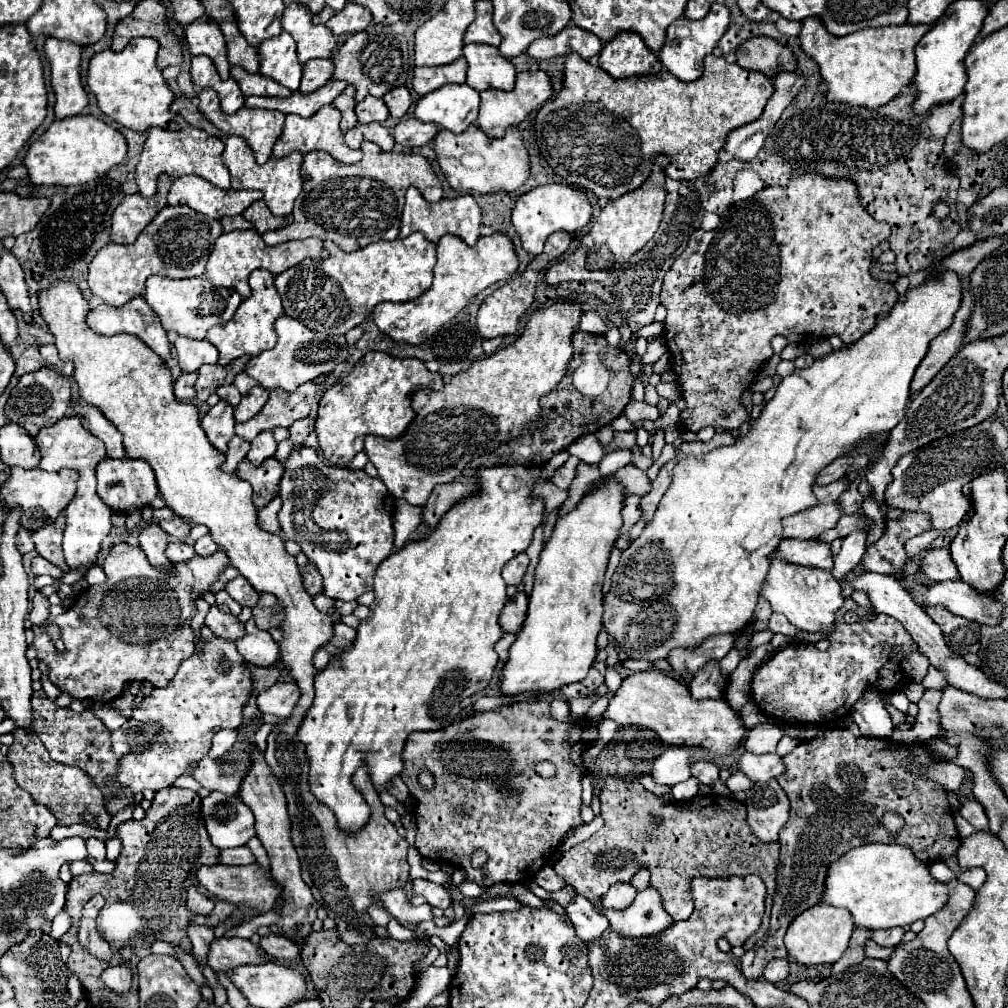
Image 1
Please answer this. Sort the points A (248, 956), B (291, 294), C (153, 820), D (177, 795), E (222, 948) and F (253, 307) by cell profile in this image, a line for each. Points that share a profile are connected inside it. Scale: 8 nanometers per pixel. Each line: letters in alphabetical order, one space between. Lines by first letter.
A E
B
C D
F

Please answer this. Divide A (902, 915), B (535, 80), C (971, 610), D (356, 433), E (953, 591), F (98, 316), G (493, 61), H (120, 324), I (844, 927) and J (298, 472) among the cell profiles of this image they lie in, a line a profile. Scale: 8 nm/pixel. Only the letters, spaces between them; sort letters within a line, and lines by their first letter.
A
B
C E
D
F H
G
I
J

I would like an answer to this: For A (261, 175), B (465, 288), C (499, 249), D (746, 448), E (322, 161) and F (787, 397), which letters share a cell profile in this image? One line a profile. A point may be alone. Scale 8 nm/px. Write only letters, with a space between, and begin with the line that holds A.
A
B C
D F
E

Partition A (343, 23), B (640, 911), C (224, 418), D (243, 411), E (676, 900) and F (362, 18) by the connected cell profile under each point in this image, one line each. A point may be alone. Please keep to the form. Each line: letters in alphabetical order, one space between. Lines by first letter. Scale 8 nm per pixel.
A F
B
C
D
E

